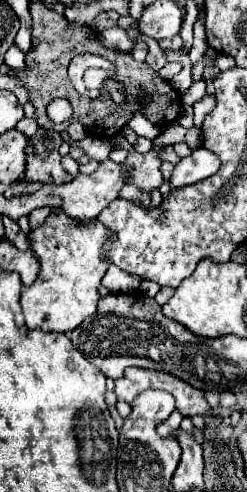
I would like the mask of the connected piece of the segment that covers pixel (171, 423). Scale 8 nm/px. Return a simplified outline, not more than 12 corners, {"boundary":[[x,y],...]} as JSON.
{"boundary":[[175,409],[163,424],[157,427],[158,434],[167,434],[179,428],[182,414]]}

